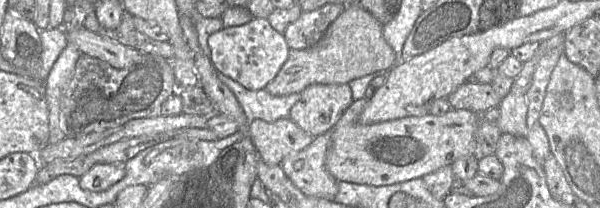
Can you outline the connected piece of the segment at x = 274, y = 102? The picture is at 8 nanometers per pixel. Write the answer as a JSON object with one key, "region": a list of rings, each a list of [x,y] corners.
{"region":[[[221,72],[217,73],[219,79],[235,95],[246,115],[248,123],[255,119],[262,119],[271,123],[286,118],[289,116],[293,105],[300,99],[300,93],[273,96],[265,89],[248,89]]]}

